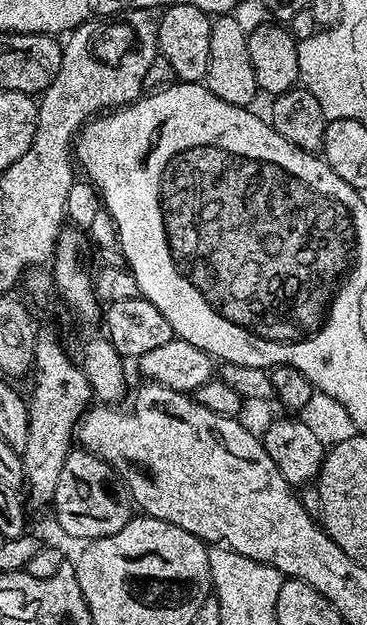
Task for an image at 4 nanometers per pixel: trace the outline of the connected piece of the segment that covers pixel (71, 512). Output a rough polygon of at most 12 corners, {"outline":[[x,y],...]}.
{"outline":[[82,447],[61,467],[53,498],[79,543],[133,516],[115,468]]}

